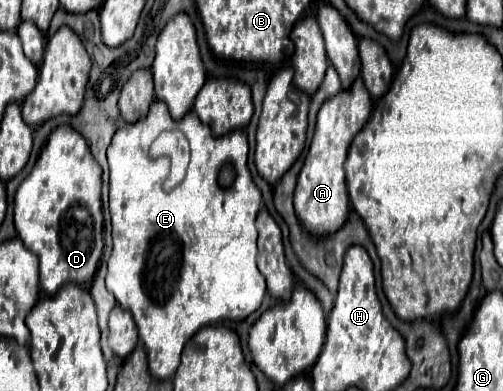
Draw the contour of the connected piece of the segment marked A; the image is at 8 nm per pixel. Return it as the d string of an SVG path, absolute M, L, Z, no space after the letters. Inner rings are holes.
M357 77L347 89L341 89L337 95L329 97L317 113L313 141L307 153L307 161L303 163L303 169L297 177L297 189L295 189L297 217L311 233L317 235L333 233L341 227L341 223L345 223L345 217L349 215L349 197L347 197L343 163L347 157L349 143L369 119L371 105L373 105L371 95L369 91L365 91L361 77Z

